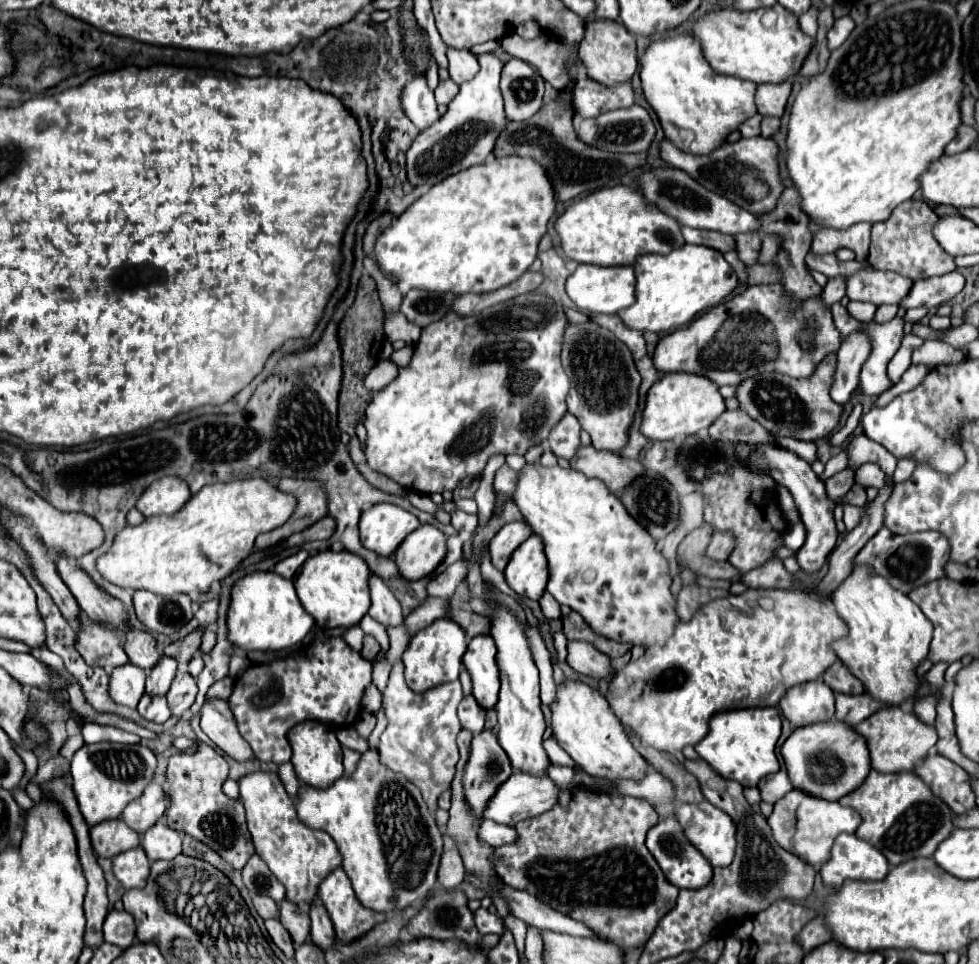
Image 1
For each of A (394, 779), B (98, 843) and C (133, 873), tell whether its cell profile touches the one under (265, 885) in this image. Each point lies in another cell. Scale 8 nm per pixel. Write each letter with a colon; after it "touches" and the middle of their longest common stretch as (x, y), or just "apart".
A: apart
B: apart
C: apart

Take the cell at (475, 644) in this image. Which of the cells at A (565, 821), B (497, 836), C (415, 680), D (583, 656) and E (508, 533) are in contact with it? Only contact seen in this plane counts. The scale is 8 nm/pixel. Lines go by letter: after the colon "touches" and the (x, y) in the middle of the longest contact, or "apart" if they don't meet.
A: apart
B: apart
C: touches (463, 655)
D: apart
E: apart

